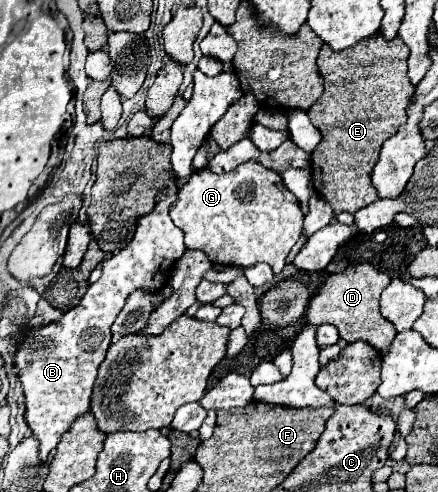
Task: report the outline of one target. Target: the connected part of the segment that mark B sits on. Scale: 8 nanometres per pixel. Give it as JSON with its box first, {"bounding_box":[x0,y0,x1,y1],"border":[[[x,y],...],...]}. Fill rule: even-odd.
{"bounding_box":[16,196,184,460],"border":[[[164,196],[152,212],[136,222],[130,244],[114,252],[114,256],[102,264],[102,278],[88,286],[78,308],[68,310],[58,322],[34,330],[34,334],[28,334],[18,346],[16,368],[26,394],[26,420],[40,440],[42,460],[56,448],[62,434],[72,426],[72,420],[88,412],[96,372],[110,344],[110,326],[124,308],[126,298],[134,290],[160,290],[168,282],[176,260],[182,256],[184,234],[170,218],[170,208],[176,200],[178,196]]]}

